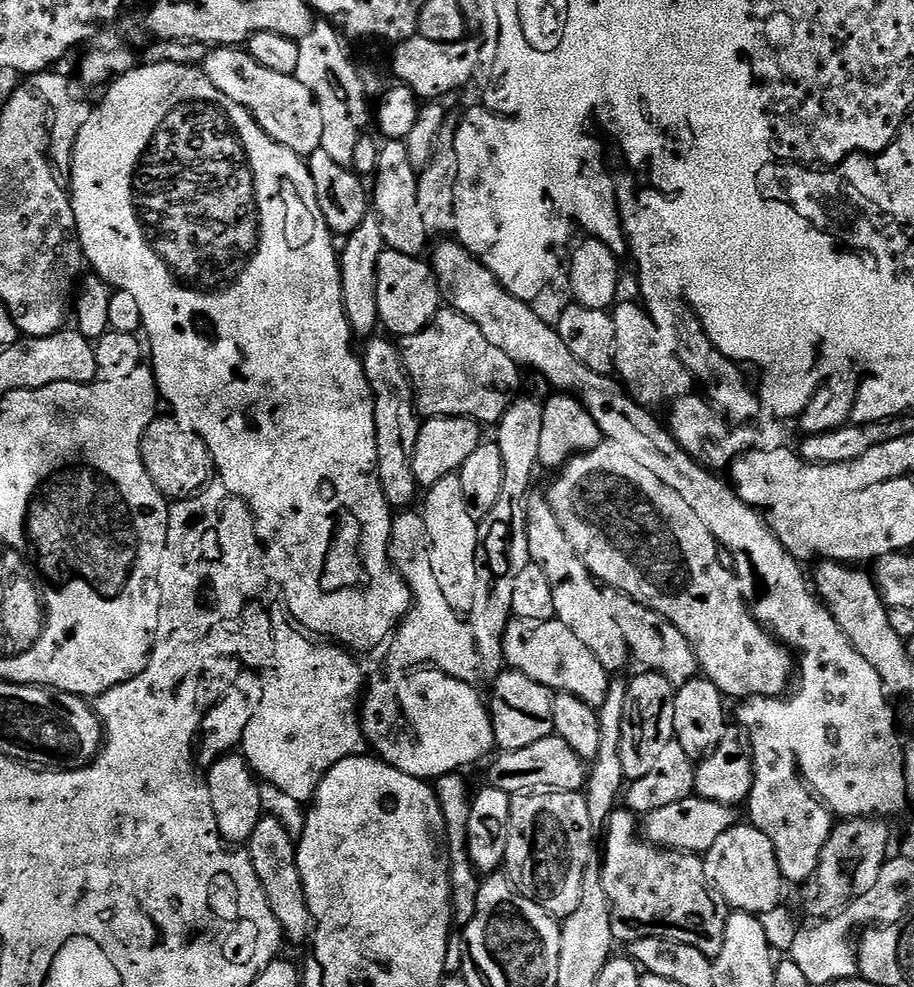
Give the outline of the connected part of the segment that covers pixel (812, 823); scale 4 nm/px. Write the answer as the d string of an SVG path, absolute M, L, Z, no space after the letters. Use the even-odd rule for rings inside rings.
M760 752L760 764L752 764L752 789L746 801L747 819L774 844L774 854L785 881L789 885L804 886L816 875L822 846L826 846L834 827L834 817L805 784L799 768L792 772L788 760L764 760L764 756L768 756L768 752Z

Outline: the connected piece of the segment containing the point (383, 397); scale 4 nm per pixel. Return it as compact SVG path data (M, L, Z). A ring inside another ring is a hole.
M372 338L362 351L362 367L372 395L376 397L374 406L374 426L376 427L376 470L380 477L380 485L384 487L384 496L389 505L396 510L404 510L418 493L418 485L412 469L414 446L418 442L421 417L414 403L412 383L404 371L404 362L400 358L399 347L391 339L376 340Z

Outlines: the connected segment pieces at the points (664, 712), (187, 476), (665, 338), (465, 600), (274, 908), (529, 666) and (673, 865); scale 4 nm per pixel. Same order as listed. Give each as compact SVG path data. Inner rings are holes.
M647 670L627 681L628 693L622 714L622 770L625 781L644 777L653 766L661 751L674 738L674 698L676 688L662 674Z
M171 414L157 415L150 422L140 443L140 453L154 486L165 498L195 497L201 491L199 488L208 480L208 468L210 472L213 467L208 448L200 437L180 424Z
M619 301L610 312L612 321L614 322L614 356L612 358L613 369L617 377L628 387L632 396L647 408L655 408L654 406L662 403L678 399L682 395L687 395L691 391L693 375L687 368L687 365L682 364L678 358L680 348L676 345L673 335L663 334L658 331L656 324L650 318L649 313L643 305L639 303Z
M459 475L442 478L435 486L427 489L422 507L426 522L430 562L434 566L434 578L438 578L438 587L446 602L456 612L467 614L474 606L474 582L476 581L476 551L480 525L470 514L466 493L462 491Z
M267 814L261 815L258 826L254 826L254 834L250 834L246 841L246 851L254 866L254 874L258 874L258 882L262 882L266 902L270 902L270 911L278 922L283 939L307 945L314 935L314 925L310 906L306 902L302 874L298 870L297 847L297 841L287 832L286 826L278 818Z
M513 618L504 635L504 662L511 671L534 678L534 682L552 689L553 693L565 692L597 710L606 702L610 673L594 658L582 638L558 619Z
M628 810L613 812L606 828L612 833L604 844L600 877L612 907L616 941L631 942L653 936L694 946L702 954L715 958L722 950L730 909L706 878L703 859L690 852L674 852L645 842L637 832L637 817Z

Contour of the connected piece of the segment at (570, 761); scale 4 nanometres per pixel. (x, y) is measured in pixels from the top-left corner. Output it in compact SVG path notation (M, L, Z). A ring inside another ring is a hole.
M555 734L526 746L526 750L500 752L488 768L487 783L509 794L534 792L579 792L586 784L586 764L562 737Z

